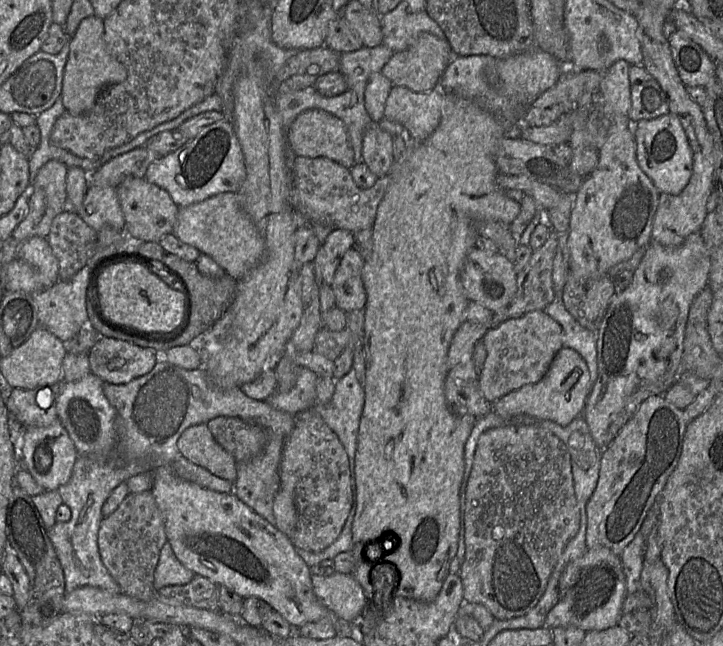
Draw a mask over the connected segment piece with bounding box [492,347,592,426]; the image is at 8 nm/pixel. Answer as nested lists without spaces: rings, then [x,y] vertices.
[[[563,347],[555,355],[547,373],[538,382],[526,384],[505,395],[492,405],[492,411],[503,419],[531,416],[539,420],[550,420],[567,426],[582,415],[592,386],[586,362],[575,350]]]

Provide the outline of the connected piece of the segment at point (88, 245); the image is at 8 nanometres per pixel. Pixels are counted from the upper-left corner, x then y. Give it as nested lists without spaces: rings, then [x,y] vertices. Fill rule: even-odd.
[[[74,211],[59,213],[46,239],[58,260],[59,280],[71,279],[97,250],[97,231]]]

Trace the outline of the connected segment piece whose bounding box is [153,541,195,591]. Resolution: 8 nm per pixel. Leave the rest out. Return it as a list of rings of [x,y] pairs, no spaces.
[[[167,541],[161,548],[154,572],[154,589],[158,591],[165,586],[185,585],[194,576],[195,574],[177,559],[171,544]]]

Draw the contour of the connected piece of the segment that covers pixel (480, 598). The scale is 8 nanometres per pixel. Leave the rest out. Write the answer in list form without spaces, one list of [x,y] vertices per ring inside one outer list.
[[[506,424],[482,433],[466,488],[465,556],[458,574],[464,601],[482,604],[495,619],[528,613],[546,590],[549,578],[568,542],[579,529],[580,514],[565,444],[538,425]]]

